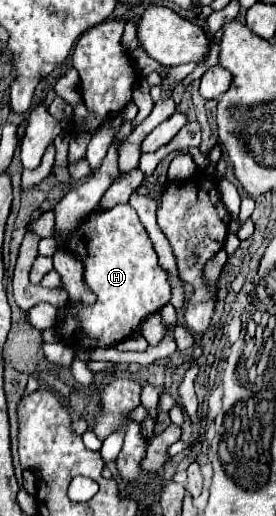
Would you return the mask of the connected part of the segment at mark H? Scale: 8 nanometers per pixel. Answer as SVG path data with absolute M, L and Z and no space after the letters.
M124 203L112 209L98 209L86 215L74 233L70 233L62 247L72 251L84 265L84 283L96 293L94 305L80 305L68 301L56 333L72 349L112 347L126 337L140 331L144 319L170 303L170 283L166 271L158 265L158 255L152 241L142 227L136 211Z

